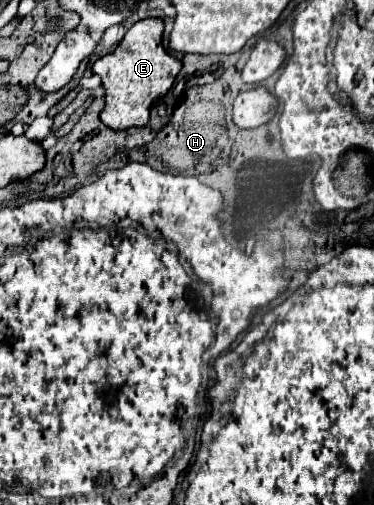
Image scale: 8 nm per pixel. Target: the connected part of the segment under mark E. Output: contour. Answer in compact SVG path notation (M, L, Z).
M161 18L139 20L111 54L99 58L93 64L93 72L101 76L103 88L107 90L101 122L113 130L145 126L149 122L153 102L169 92L179 70L181 62L175 56L167 54L167 50L163 48L163 20Z

